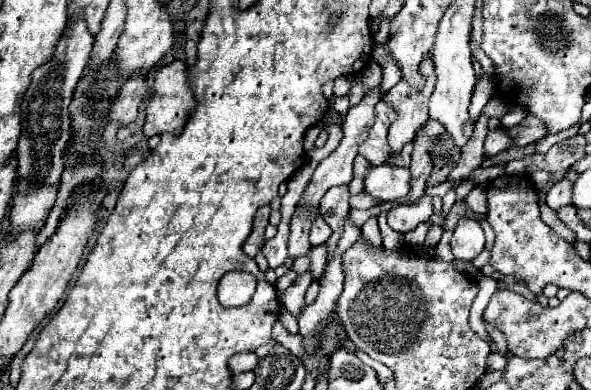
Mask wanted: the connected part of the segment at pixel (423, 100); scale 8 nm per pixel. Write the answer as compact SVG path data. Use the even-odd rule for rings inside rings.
M426 55L420 65L422 77L426 77L426 83L422 89L412 87L406 79L400 79L388 93L386 103L390 103L398 111L396 123L390 127L388 143L390 149L396 153L406 143L410 143L422 123L428 121L428 99L436 85L436 71L434 71L434 57Z

